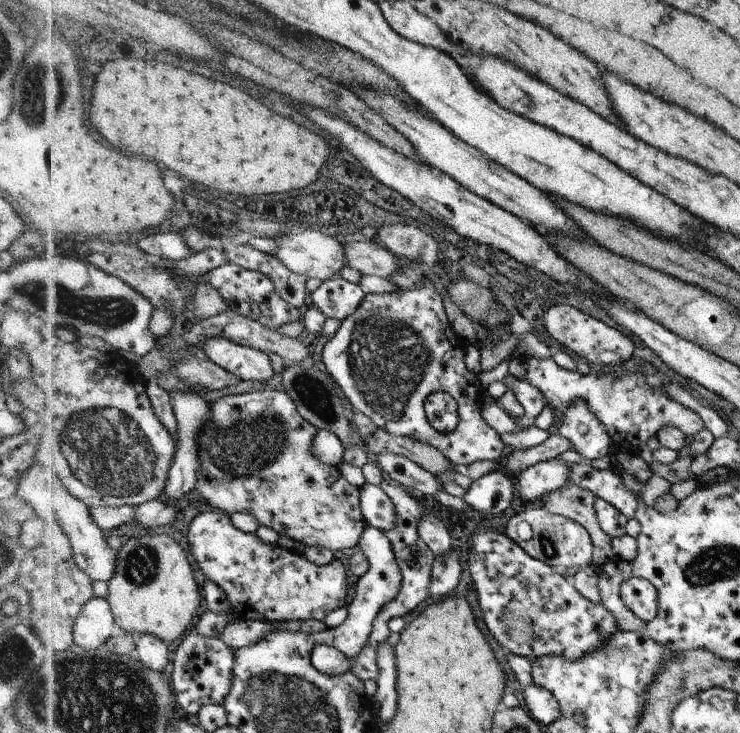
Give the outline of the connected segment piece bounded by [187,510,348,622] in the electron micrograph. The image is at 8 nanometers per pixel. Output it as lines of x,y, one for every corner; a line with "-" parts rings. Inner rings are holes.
206,512
196,516
189,526
187,536
191,552
203,574
214,580
228,596
228,601
237,615
246,621
325,621
330,613
344,605
348,594
346,570
334,559
328,565
315,566
304,554
298,554
279,545
265,544
256,533
246,534
232,524
230,514
224,512

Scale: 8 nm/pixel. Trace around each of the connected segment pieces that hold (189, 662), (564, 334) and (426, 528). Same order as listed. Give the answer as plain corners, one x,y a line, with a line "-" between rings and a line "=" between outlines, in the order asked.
198,631
187,634
176,654
173,672
173,688
176,700
184,715
200,715
207,705
226,704
234,690
237,650
222,638
206,637
=
564,304
552,306
544,313
544,325
557,345
564,346
568,352
574,352
580,356
580,359
584,358
590,363
600,366
620,365
622,362
630,360
630,356
634,352
634,344
622,332
606,326
604,322
600,322
572,306
564,306
=
428,512
418,526
420,539
428,546
433,556
444,557
457,545
451,540
444,524
432,512

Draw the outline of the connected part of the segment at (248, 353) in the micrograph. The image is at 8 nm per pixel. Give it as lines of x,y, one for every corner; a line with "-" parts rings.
211,339
202,352
242,381
257,380
264,384
274,378
274,362
266,352
237,344
232,339

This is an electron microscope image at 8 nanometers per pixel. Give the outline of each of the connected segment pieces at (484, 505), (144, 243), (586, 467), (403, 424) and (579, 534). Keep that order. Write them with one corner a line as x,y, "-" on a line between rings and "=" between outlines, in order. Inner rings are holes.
498,467
493,472
474,480
461,497
474,511
482,514
500,514
510,509
516,497
515,478
=
157,233
140,238
138,246
146,254
155,255
170,262
182,261
196,252
182,238
181,233
=
590,461
569,464
569,468
568,484
588,490
597,499
610,500
610,504
614,504
614,508
618,509
623,516
634,519
639,504
636,496
624,487
622,480
612,468
596,470
592,468
=
425,269
423,271
422,286
416,286
412,290
400,288
385,294
365,294
358,309
339,324
334,337
324,346
322,361
326,365
326,373
339,387
349,406
368,416
374,424
388,433
409,437
441,450
454,468
465,470
468,465
481,460
499,462
508,449
496,429
492,430
492,426
488,426
480,416
478,396
480,390
484,390
481,381
468,366
464,366
464,348
450,328
440,294
426,278
-
439,391
450,395
457,403
459,422
447,434
438,433
430,426
424,409
428,396
=
542,507
513,514
506,526
506,535
516,541
530,557
544,561
552,568
564,566
566,569
584,569
593,563
593,542
588,530
577,521
554,515

